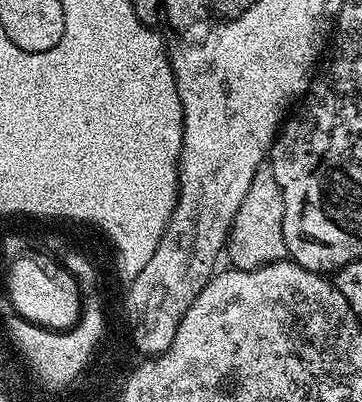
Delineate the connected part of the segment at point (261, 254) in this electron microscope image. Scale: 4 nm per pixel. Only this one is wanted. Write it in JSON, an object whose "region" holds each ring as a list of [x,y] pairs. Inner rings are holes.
{"region":[[[265,161],[254,173],[250,181],[250,189],[246,189],[246,197],[242,197],[242,205],[238,205],[238,213],[228,231],[226,259],[238,271],[258,269],[267,263],[277,263],[280,259],[289,258],[286,241],[282,233],[282,217],[284,202],[282,201],[282,185],[278,185],[278,177],[274,177],[271,162]]]}

